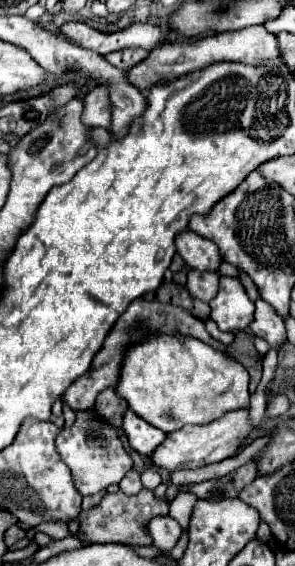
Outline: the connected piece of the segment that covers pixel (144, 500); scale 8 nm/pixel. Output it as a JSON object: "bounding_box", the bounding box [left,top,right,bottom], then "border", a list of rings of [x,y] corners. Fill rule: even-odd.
{"bounding_box":[80,490,168,546],"border":[[[140,490],[136,496],[122,496],[122,492],[106,494],[98,506],[94,506],[88,512],[80,512],[80,530],[84,532],[82,540],[84,542],[96,542],[96,544],[106,544],[106,542],[122,542],[122,544],[142,544],[150,546],[152,538],[146,530],[146,524],[150,518],[168,514],[168,506],[162,506],[162,502],[150,492],[150,490]]]}

